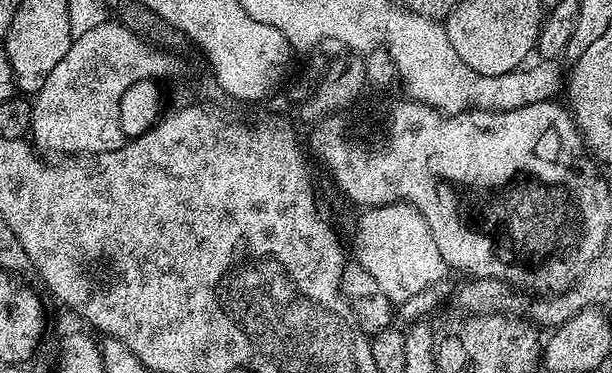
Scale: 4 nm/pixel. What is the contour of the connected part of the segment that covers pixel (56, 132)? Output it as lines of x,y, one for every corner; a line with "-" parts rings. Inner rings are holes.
117,20
110,21
100,21
93,28
93,32
85,32
85,36
75,38
69,52
61,56
57,68
49,72
49,80
45,80
38,94
34,95
31,102
29,138
36,151
48,150
51,154
59,154
55,156
82,156
113,152
121,148
125,141
122,124
125,99
136,83
135,78
143,78
143,74
167,74
167,70
171,70
171,61
176,59
174,53
164,52
160,47
152,46

